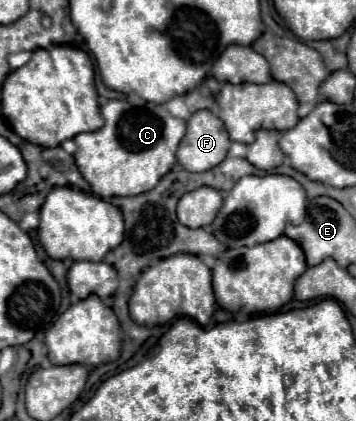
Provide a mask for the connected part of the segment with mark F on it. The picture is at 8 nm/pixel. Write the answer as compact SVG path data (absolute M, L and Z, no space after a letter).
M197 110L187 120L187 132L177 148L177 162L187 172L205 172L221 164L231 140L223 122L209 110Z

